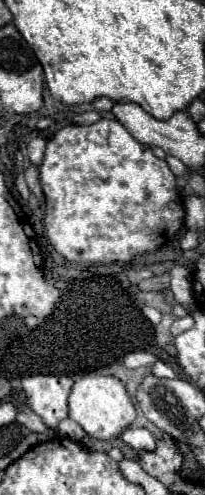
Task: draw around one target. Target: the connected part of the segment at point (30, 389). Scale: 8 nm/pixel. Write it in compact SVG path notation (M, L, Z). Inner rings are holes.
M31 375L21 383L29 409L37 413L47 427L57 429L59 421L63 421L67 415L67 397L73 379L67 375Z

